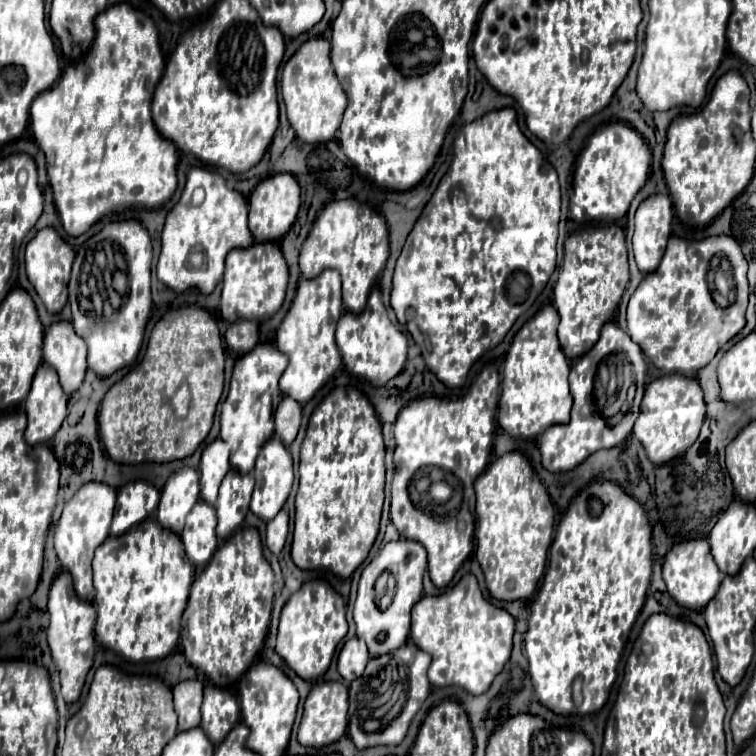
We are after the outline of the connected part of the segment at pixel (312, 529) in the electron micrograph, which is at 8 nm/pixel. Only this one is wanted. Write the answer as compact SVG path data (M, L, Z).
M353 387L333 389L321 405L313 411L301 445L299 465L299 491L295 499L295 531L291 543L291 559L299 569L329 569L341 579L349 579L353 571L367 559L369 549L379 533L379 519L383 507L385 485L385 445L381 423L367 397Z

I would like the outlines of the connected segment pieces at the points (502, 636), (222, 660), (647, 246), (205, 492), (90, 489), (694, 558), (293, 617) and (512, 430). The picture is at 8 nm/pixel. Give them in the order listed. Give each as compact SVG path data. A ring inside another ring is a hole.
M467 573L453 589L439 597L423 597L413 609L411 641L431 655L429 677L433 687L457 685L471 695L481 695L501 673L513 647L515 619L483 599L475 575Z
M241 527L225 541L223 547L219 547L215 551L209 565L199 573L199 577L191 585L189 603L183 613L183 621L181 621L183 655L185 655L187 663L191 663L195 669L203 671L221 689L235 683L249 669L249 665L257 657L257 653L267 637L273 595L275 595L273 583L275 583L273 569L263 557L259 531L255 527Z
M651 195L639 205L635 213L633 253L643 275L659 267L667 239L671 237L671 221L673 205L669 195Z
M215 439L201 457L199 475L201 475L201 499L209 505L215 505L215 497L219 491L219 481L227 475L229 467L229 449L227 443Z
M85 483L73 497L67 501L63 515L55 527L55 551L61 563L61 569L71 573L73 585L79 597L85 601L93 597L93 579L91 579L91 561L95 549L109 537L109 525L115 511L115 491L103 483Z
M707 539L685 541L679 545L673 545L671 551L665 555L665 561L663 561L663 581L667 585L669 595L681 607L695 609L695 611L705 609L707 601L711 601L711 597L715 597L715 593L719 591L719 585L723 581L723 573L719 571L719 567L713 561Z
M309 581L283 607L275 651L301 679L317 681L327 673L333 653L345 635L345 599L327 581Z
M553 305L543 307L519 329L507 351L497 421L501 429L515 439L529 439L543 433L551 425L563 425L569 421L573 405L567 383L569 363L557 341L557 325L557 309Z

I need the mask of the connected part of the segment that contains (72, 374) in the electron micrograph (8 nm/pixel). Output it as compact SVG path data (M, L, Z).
M67 321L53 323L45 331L43 363L57 371L59 383L67 395L73 395L87 371L87 345Z

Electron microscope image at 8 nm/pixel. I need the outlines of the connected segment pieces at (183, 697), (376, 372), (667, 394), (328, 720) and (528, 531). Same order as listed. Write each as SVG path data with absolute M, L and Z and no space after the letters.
M181 681L173 687L175 711L179 715L179 731L187 731L199 725L201 701L203 701L203 683L201 681Z
M373 289L363 313L345 313L337 323L337 347L343 365L349 373L367 379L373 387L383 387L387 381L403 371L407 359L407 337L391 323L387 309L381 301L381 291Z
M671 373L647 385L647 393L641 401L641 413L633 427L633 437L641 441L641 445L647 451L647 457L655 461L655 465L663 465L683 455L697 441L703 419L705 401L697 379L685 377L681 373Z
M319 681L311 687L309 697L305 701L305 709L303 709L303 717L301 717L301 725L299 725L299 733L297 739L303 747L327 747L335 741L339 741L345 731L347 731L347 687L333 683L333 681Z
M513 451L493 461L475 481L477 493L477 551L475 557L483 569L491 597L499 601L529 599L547 565L547 553L553 541L555 509L547 489L531 469L525 455Z

